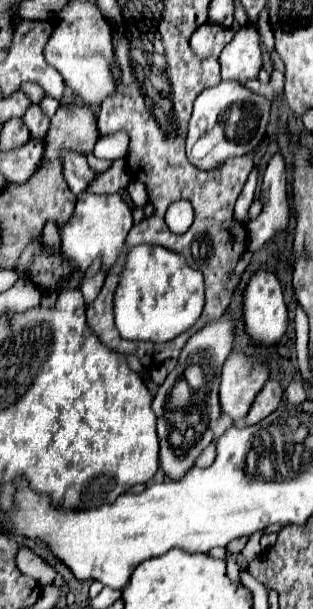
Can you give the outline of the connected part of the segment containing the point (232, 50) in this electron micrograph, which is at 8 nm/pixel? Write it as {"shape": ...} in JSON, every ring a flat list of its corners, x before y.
{"shape":[[253,26,239,28,235,38,223,48,219,56,221,80,245,82,257,78,261,70,261,46,259,34]]}

